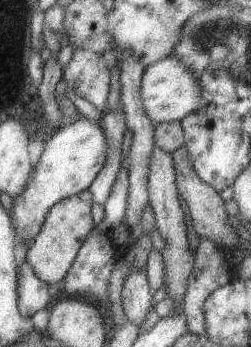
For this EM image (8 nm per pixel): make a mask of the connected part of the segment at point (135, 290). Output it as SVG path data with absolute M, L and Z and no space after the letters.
M144 270L130 271L126 275L121 291L122 308L127 321L138 329L148 312L155 307L152 303L153 293L150 292Z

